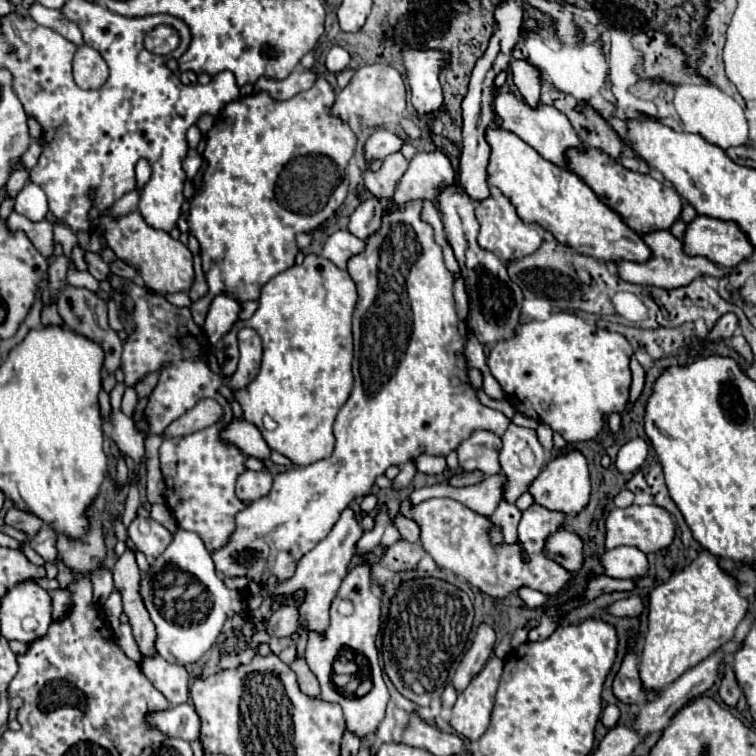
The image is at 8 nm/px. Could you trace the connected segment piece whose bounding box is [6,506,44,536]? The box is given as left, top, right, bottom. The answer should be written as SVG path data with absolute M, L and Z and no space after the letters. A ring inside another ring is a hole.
M14 506L6 514L6 524L14 526L14 528L18 528L22 532L26 532L28 536L34 536L34 534L38 534L38 530L42 528L44 522L38 516L30 514L30 512L24 512L24 510L20 510L20 508Z

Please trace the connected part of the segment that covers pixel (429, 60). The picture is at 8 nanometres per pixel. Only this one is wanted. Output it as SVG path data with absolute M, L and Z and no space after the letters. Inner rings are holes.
M404 50L404 66L408 70L408 84L412 90L412 106L420 115L436 112L443 103L443 92L438 91L438 74L446 62L446 54L434 50Z

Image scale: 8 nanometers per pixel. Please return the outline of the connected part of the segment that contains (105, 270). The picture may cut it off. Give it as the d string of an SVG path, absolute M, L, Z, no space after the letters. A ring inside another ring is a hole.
M86 252L86 262L88 262L88 271L97 280L108 279L110 276L110 266L100 260L98 254Z

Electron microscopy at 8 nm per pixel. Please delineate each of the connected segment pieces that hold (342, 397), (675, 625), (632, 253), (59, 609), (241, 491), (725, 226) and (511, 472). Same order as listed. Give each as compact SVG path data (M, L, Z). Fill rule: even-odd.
M308 254L300 266L292 266L284 270L282 274L276 274L260 294L260 306L248 320L238 320L234 328L222 338L224 348L224 364L222 374L234 374L239 362L239 347L236 334L242 330L242 326L254 328L264 346L264 358L262 368L258 376L244 388L234 390L234 398L242 406L244 418L258 426L264 440L272 450L278 450L286 458L290 458L294 464L306 466L316 460L328 458L334 450L334 436L332 436L332 424L336 420L336 414L346 404L350 390L352 390L352 312L358 300L356 284L352 282L350 274L346 270L336 268L330 260L324 260L320 256ZM262 414L268 414L274 422L278 422L276 430L266 430L262 426Z
M702 550L694 562L684 566L650 594L648 632L638 664L642 688L648 692L660 692L686 670L694 668L722 644L732 640L736 626L746 616L746 608L748 602L738 594L736 580L720 568L716 556Z
M488 126L486 142L490 146L488 184L496 186L512 200L518 216L524 222L540 224L552 232L558 242L568 244L580 254L590 254L602 262L614 262L618 258L644 262L650 258L650 248L644 244L644 240L634 230L630 230L622 218L614 214L576 174L548 162L508 130Z
M58 590L52 594L52 618L62 620L68 614L70 608L70 596L66 590Z
M246 470L236 482L236 496L244 504L250 504L250 502L266 496L270 492L270 486L272 486L272 474Z
M696 216L686 224L682 246L688 256L704 256L724 270L732 270L754 252L734 222L722 222L710 216Z
M510 424L502 436L500 466L504 472L502 498L510 504L528 492L530 484L546 464L546 452L540 446L536 432L530 428L520 428Z

